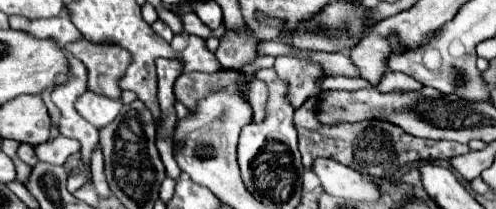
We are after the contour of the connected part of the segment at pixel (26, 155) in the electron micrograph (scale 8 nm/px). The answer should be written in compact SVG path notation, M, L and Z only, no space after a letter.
M21 145L19 149L17 149L17 157L23 161L23 163L27 163L27 165L37 165L37 157L35 157L35 151L33 151L33 147L31 145Z

